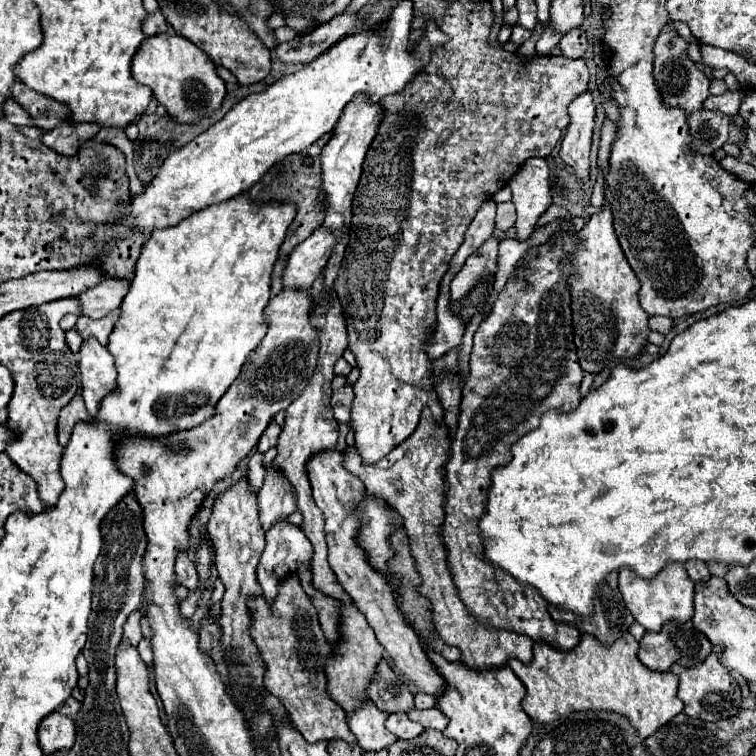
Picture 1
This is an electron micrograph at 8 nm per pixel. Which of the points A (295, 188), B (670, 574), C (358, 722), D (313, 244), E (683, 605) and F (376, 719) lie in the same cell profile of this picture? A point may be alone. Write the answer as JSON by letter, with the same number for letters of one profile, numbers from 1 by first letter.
{"A":1,"B":2,"C":3,"D":4,"E":2,"F":3}

